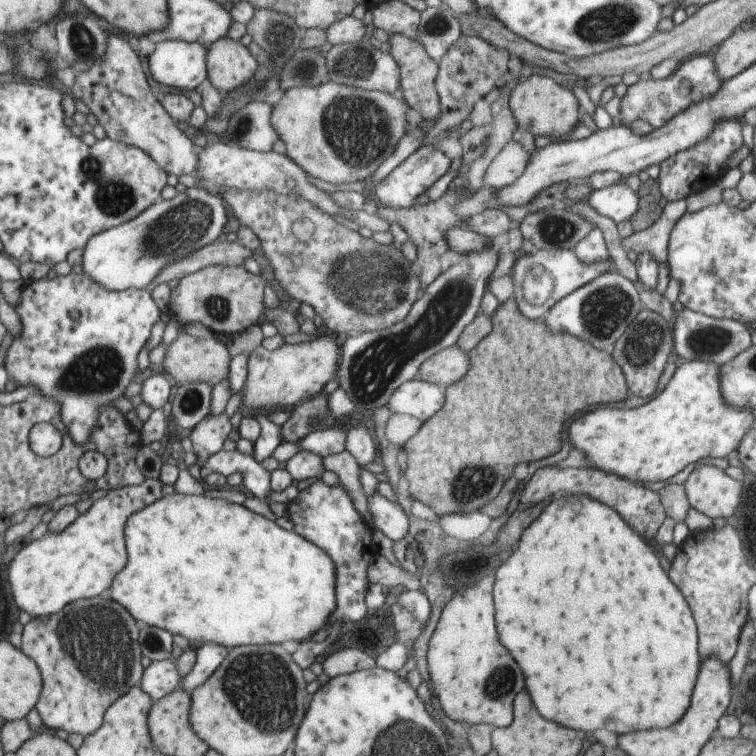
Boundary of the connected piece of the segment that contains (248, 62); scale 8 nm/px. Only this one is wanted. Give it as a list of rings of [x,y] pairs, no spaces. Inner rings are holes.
[[[227,36],[209,46],[206,58],[207,77],[221,93],[229,93],[245,85],[259,69],[248,48]]]

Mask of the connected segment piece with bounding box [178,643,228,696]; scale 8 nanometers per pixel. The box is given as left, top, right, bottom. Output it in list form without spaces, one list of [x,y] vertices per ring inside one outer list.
[[[204,643],[203,646],[199,646],[195,651],[196,662],[193,669],[181,679],[178,687],[186,689],[186,692],[189,692],[191,696],[194,689],[203,685],[214,674],[214,671],[226,658],[227,652],[228,648],[214,643]]]

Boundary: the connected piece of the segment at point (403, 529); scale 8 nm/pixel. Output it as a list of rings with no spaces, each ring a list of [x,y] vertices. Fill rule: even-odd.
[[[382,495],[368,499],[372,517],[371,527],[380,528],[393,542],[402,540],[408,534],[408,517],[399,504],[393,504]]]

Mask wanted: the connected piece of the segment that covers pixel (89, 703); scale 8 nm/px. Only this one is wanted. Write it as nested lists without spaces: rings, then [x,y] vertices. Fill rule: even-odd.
[[[102,596],[80,599],[56,614],[34,617],[23,626],[21,651],[38,660],[38,664],[42,664],[42,672],[46,672],[46,692],[41,692],[42,700],[37,700],[36,710],[42,722],[52,730],[66,730],[70,735],[76,733],[83,737],[92,735],[100,728],[110,706],[131,688],[140,686],[143,669],[140,656],[143,654],[140,654],[136,620],[124,606],[116,608],[112,604],[112,600]]]

